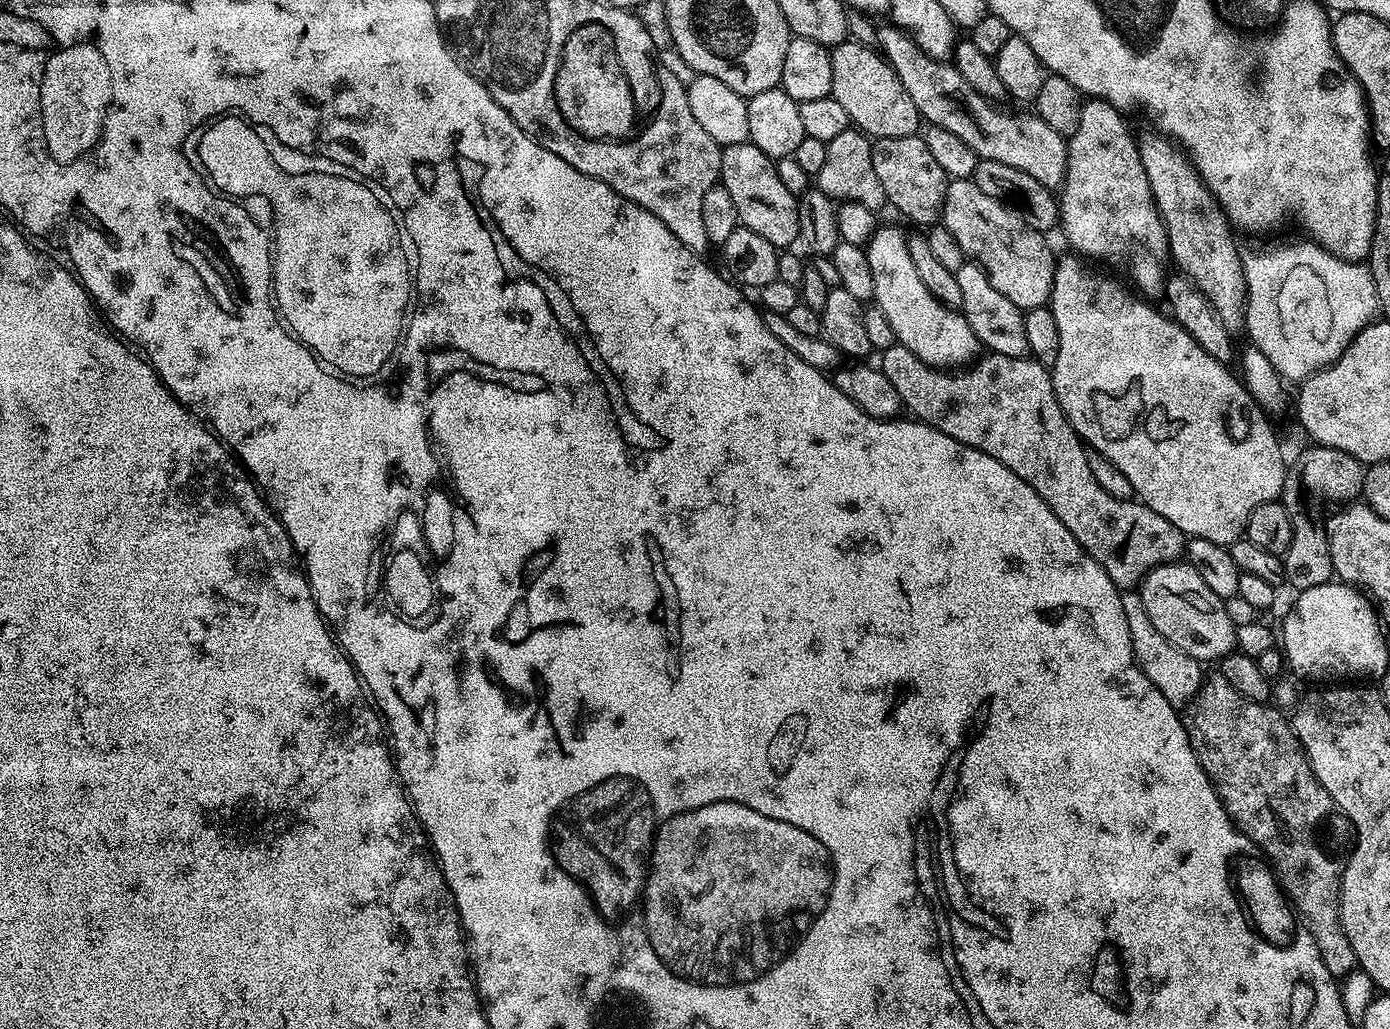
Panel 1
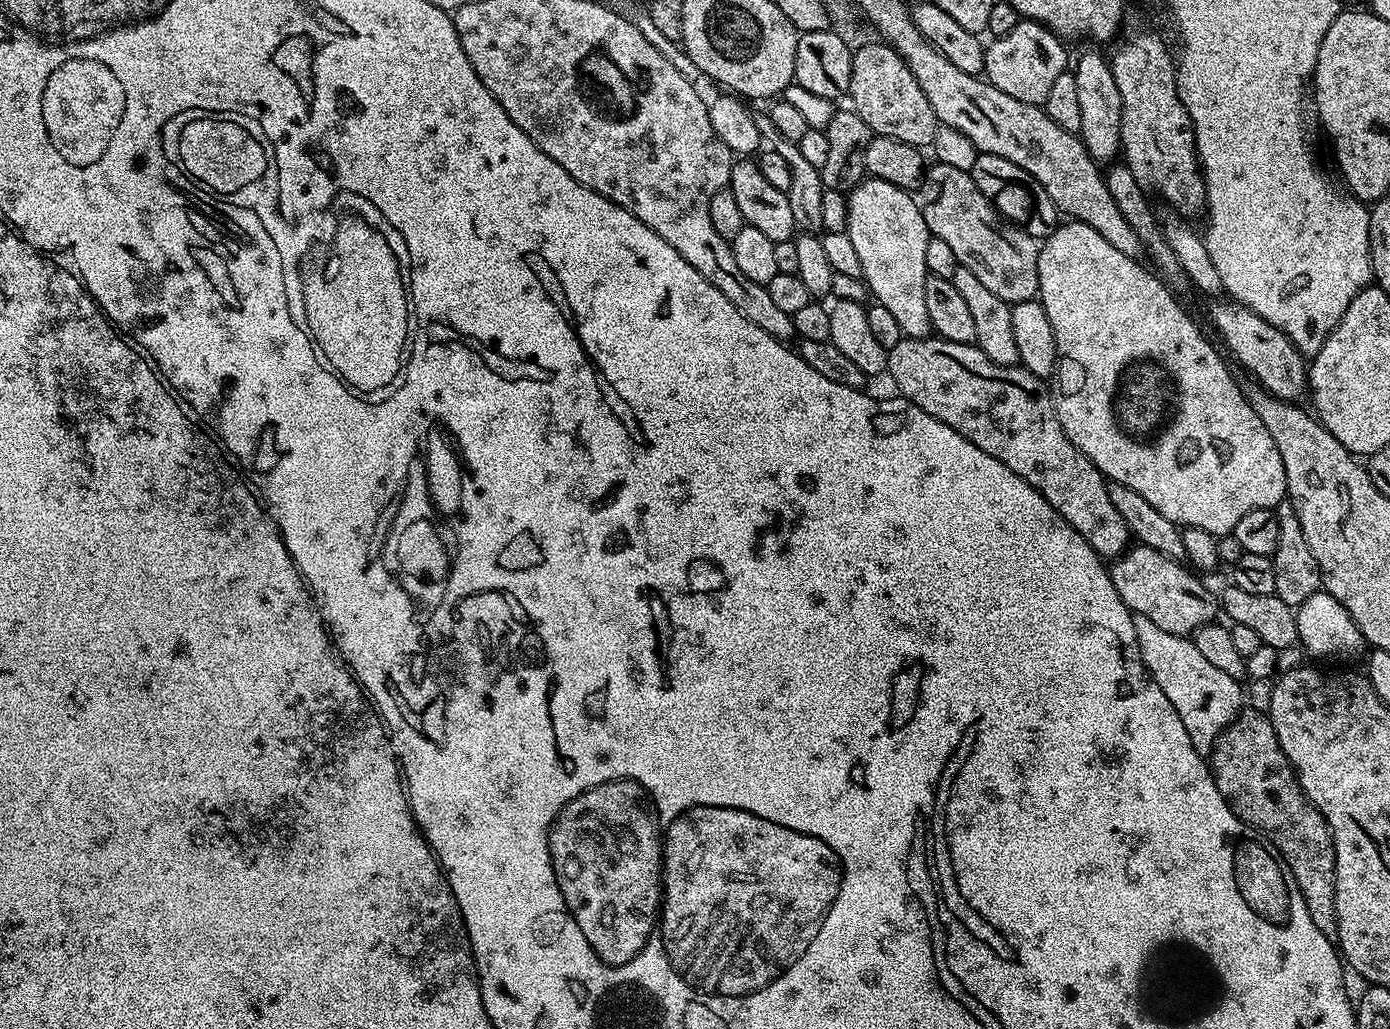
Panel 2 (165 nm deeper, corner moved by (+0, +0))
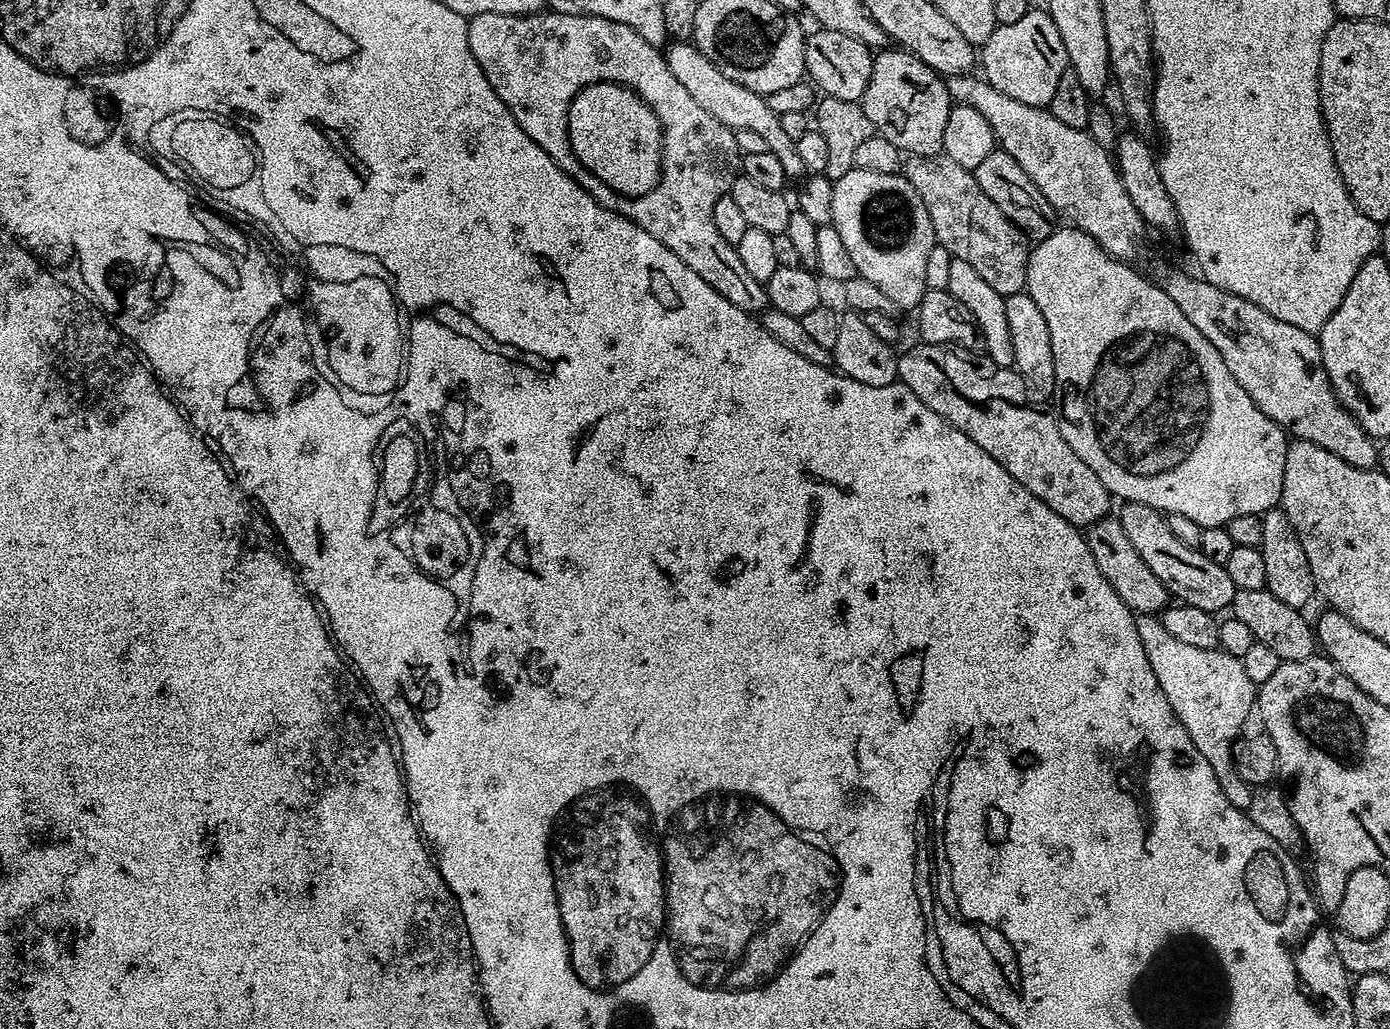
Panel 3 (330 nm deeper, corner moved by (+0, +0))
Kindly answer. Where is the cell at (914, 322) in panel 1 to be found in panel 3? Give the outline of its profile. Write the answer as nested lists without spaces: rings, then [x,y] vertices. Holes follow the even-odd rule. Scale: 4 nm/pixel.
[[[857,167],[852,168],[846,174],[842,174],[842,178],[838,178],[833,183],[832,189],[834,190],[834,206],[832,207],[831,225],[838,230],[838,235],[842,238],[846,250],[850,253],[850,258],[854,258],[856,275],[866,278],[866,282],[874,282],[874,286],[878,286],[878,290],[882,290],[882,294],[886,294],[886,298],[890,298],[893,309],[919,309],[922,298],[929,289],[926,282],[926,262],[930,255],[930,250],[937,242],[934,226],[930,222],[930,214],[926,214],[926,202],[922,202],[922,198],[918,198],[918,190],[914,190],[914,186],[908,181],[907,176],[903,174],[874,174],[874,170],[862,170]]]

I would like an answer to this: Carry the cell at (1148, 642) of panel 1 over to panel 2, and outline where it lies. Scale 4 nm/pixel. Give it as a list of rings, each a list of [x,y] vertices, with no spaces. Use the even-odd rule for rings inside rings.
[[[1143,614],[1134,615],[1134,630],[1142,662],[1152,680],[1158,682],[1162,694],[1166,694],[1174,710],[1178,710],[1178,718],[1182,718],[1182,726],[1186,726],[1186,734],[1190,734],[1190,742],[1194,742],[1194,750],[1202,754],[1211,753],[1224,727],[1242,711],[1241,681],[1230,678],[1230,674],[1225,674],[1223,670],[1217,670],[1189,637],[1170,634],[1154,626],[1154,622]]]

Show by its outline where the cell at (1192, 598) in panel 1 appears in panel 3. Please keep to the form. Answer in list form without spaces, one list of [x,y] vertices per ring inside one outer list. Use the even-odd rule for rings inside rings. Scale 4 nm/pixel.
[[[1105,518],[1088,525],[1086,529],[1086,539],[1090,546],[1090,554],[1094,554],[1094,563],[1098,565],[1098,570],[1102,570],[1102,578],[1114,586],[1114,594],[1126,602],[1126,606],[1131,608],[1136,614],[1160,614],[1169,607],[1170,597],[1166,586],[1150,574],[1150,566],[1138,558],[1138,550],[1126,538],[1126,530],[1122,530],[1119,519]]]

